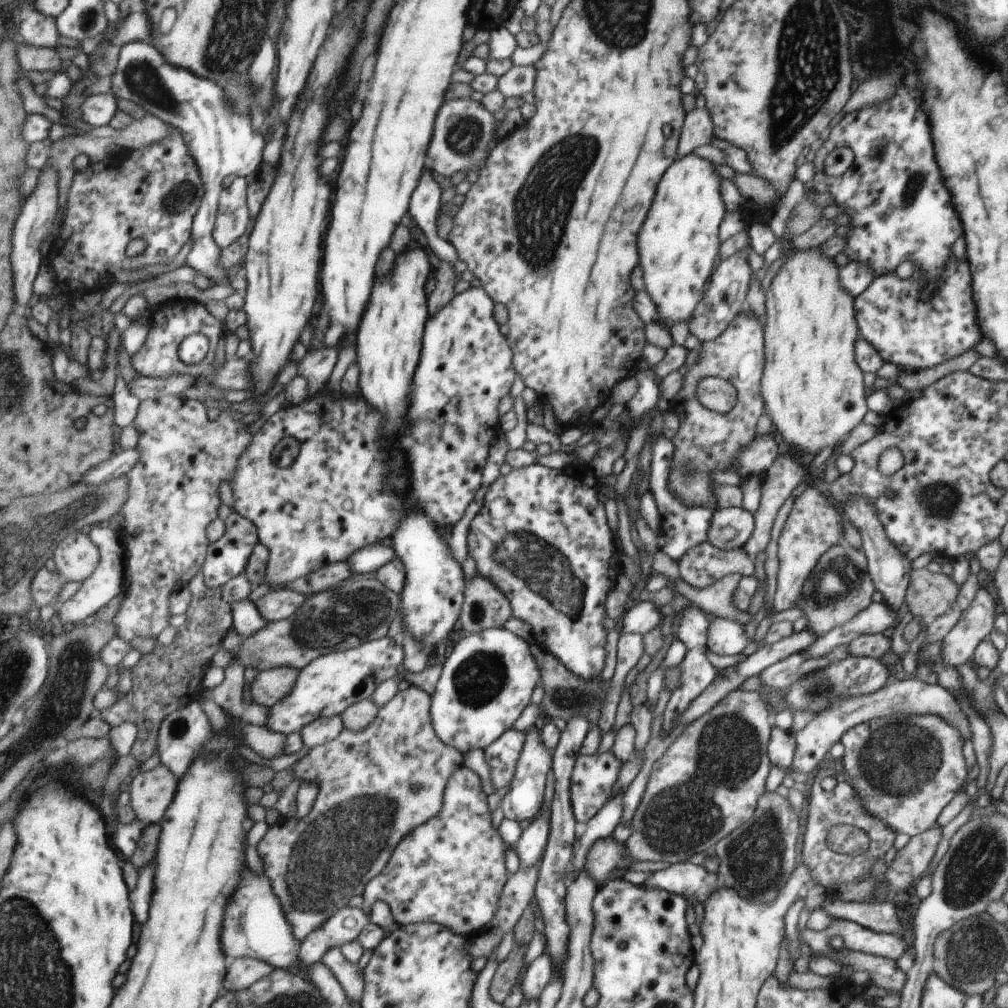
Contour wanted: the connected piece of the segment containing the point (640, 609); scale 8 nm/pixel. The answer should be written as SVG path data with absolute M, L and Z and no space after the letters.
M642 601L634 607L627 608L622 616L623 632L645 635L654 627L658 627L664 616L657 608L652 601Z

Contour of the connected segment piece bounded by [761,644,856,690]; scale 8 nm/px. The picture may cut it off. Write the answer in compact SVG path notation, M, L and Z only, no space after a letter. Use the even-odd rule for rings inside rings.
M843 644L828 651L825 655L815 657L808 651L796 653L782 659L762 671L762 687L776 690L789 690L795 682L800 682L806 674L825 669L828 665L856 657L849 652L849 646Z

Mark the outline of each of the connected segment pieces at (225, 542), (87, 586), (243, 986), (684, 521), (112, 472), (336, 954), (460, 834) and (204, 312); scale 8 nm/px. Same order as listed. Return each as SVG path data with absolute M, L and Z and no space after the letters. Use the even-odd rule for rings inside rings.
M237 511L232 512L226 520L225 535L219 541L209 546L209 557L204 566L206 582L211 587L218 588L218 586L228 584L230 579L244 574L246 569L249 568L251 556L254 554L256 546L262 543L257 523Z
M109 524L95 525L88 534L100 548L100 566L90 577L74 598L62 603L58 608L58 617L65 628L77 626L88 620L92 614L108 606L120 593L126 590L127 582L127 548L124 547L120 534Z
M238 957L230 960L230 972L226 989L236 993L249 989L254 983L270 976L276 969L273 964L254 957Z
M662 437L653 445L652 449L653 457L651 462L655 470L655 476L651 481L650 491L654 495L661 520L660 527L656 532L658 536L657 545L659 550L678 562L686 550L701 542L707 542L713 512L704 507L687 505L676 493L669 489L669 474L673 465L673 456L675 455L674 443Z
M138 446L131 449L119 450L108 461L104 461L94 468L94 470L90 470L90 473L82 480L82 483L99 485L122 475L128 475L137 467L141 456L142 453Z
M332 949L323 960L333 971L346 989L346 996L350 1002L359 1002L364 994L364 974L359 963L351 963L342 954L341 949Z
M467 767L454 772L445 786L444 805L436 817L417 826L392 851L389 864L366 886L361 909L369 916L378 901L390 907L397 926L433 922L451 931L470 936L470 932L486 926L498 910L502 888L506 884L506 843L490 822L490 808L486 806L486 794L476 773Z
M175 300L166 302L155 315L151 316L150 332L143 347L132 357L132 365L142 376L167 379L174 375L204 375L212 370L212 364L218 358L218 346L224 336L224 324L202 302L196 300ZM193 334L208 335L211 349L204 362L191 365L184 362L180 354L182 343Z

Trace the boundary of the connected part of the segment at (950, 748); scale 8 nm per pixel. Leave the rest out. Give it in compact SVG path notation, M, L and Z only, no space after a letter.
M934 715L882 717L856 725L840 741L845 750L843 760L846 772L853 778L853 786L869 813L881 818L900 834L911 837L940 828L936 824L940 812L956 796L968 774L962 756L964 742L953 726Z

